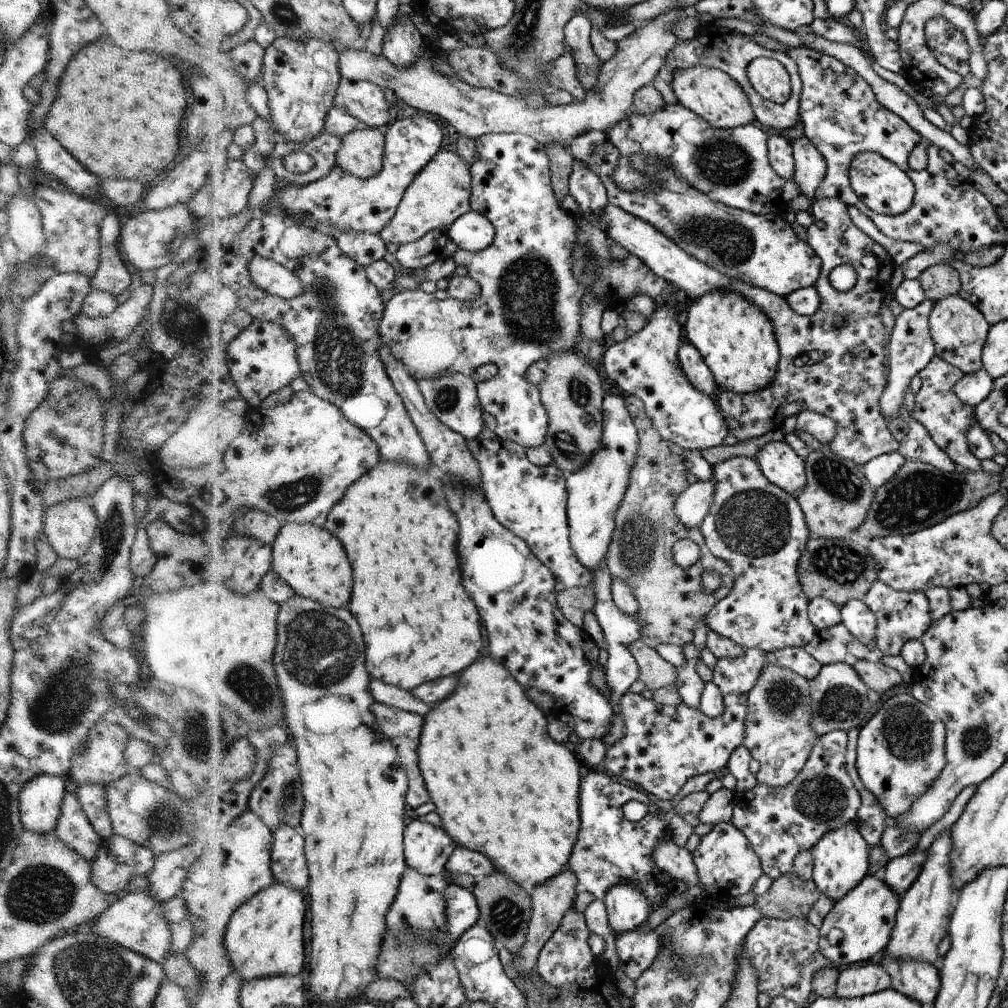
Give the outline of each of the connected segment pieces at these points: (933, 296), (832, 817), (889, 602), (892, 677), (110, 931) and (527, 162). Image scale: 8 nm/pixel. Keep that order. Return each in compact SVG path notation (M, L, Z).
M950 264L930 266L921 274L918 282L922 285L928 300L940 301L941 298L960 294L960 278Z
M833 730L820 736L816 748L811 757L806 761L805 768L797 774L788 786L768 786L765 783L757 783L754 788L747 790L734 803L733 815L730 822L738 830L750 834L750 842L758 846L758 854L762 854L761 866L766 866L766 876L773 881L793 872L793 862L801 853L810 851L813 846L822 840L829 830L846 826L848 822L857 820L858 809L862 806L861 792L852 782L852 778L846 772L846 749L848 733L844 730Z
M876 580L869 592L865 594L863 601L877 617L876 651L882 655L898 656L901 649L908 644L908 640L921 640L922 634L929 630L928 598L922 591L898 591L886 583Z
M876 658L851 659L851 661L854 670L858 672L858 676L866 683L866 686L881 694L904 682L901 674L896 669L884 665Z
M149 890L134 892L133 894L121 894L121 897L92 921L86 928L92 934L108 938L120 946L125 946L126 950L132 950L142 956L147 956L160 964L164 964L169 954L170 942L172 942L172 932L170 924L163 915L165 904L156 902L150 896Z
M486 133L475 139L475 142L477 143L477 158L471 164L472 209L482 213L488 218L494 225L496 234L492 244L490 244L488 248L480 250L480 252L470 252L468 250L458 249L458 254L456 254L454 258L458 261L460 266L466 268L469 277L472 277L476 282L480 283L481 293L476 300L472 301L460 301L454 298L443 301L436 299L434 294L424 292L424 290L420 290L419 288L416 290L400 290L397 295L394 295L387 302L385 317L381 322L381 336L383 338L383 344L390 346L392 354L397 356L400 359L400 362L408 368L410 374L413 374L414 378L417 378L418 380L424 380L424 378L442 378L442 376L448 376L448 374L458 373L472 377L476 369L482 366L482 364L494 364L498 369L497 374L490 379L477 383L478 398L481 401L481 406L485 407L486 412L489 412L495 418L497 422L495 433L498 438L518 443L525 448L530 448L530 446L536 448L536 446L545 445L546 433L549 430L549 415L548 411L545 409L544 403L541 401L540 388L535 384L530 384L530 382L526 380L526 370L528 370L534 362L539 365L539 363L542 363L543 359L548 358L548 356L554 356L554 354L566 352L566 350L570 350L570 348L576 348L576 338L578 338L578 328L580 328L580 318L582 318L582 316L580 316L580 302L582 302L582 298L584 298L588 292L594 294L594 298L607 300L610 304L612 298L619 298L620 301L623 302L624 298L632 298L634 294L642 292L642 294L650 296L657 305L660 304L660 306L664 306L664 304L668 304L668 306L674 306L674 309L679 312L679 315L685 310L689 301L666 279L658 278L658 275L654 274L654 271L650 270L650 267L646 266L646 263L642 262L641 258L638 258L632 253L628 254L624 260L611 259L608 264L602 264L602 266L598 268L598 276L596 276L594 284L592 284L592 286L582 286L582 284L577 281L577 277L572 269L575 250L573 247L576 238L578 238L580 228L578 228L577 219L572 216L572 214L568 214L568 212L558 204L559 200L556 200L556 196L554 196L555 190L552 190L552 186L550 186L551 170L549 165L552 163L549 161L549 156L546 156L545 147L539 143L537 139L532 138L532 136L520 133Z

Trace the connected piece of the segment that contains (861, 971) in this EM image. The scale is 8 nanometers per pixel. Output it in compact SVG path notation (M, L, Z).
M877 960L858 965L849 965L840 971L837 994L844 1000L866 996L891 988L891 978Z

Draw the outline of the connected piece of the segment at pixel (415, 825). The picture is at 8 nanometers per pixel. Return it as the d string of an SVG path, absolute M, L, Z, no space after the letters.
M418 818L407 826L405 832L409 868L428 876L444 874L458 845L444 826L438 828Z

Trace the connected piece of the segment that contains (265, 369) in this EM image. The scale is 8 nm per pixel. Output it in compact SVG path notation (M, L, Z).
M255 320L228 344L228 348L230 368L243 394L243 407L260 408L268 396L302 376L296 338L280 324Z

